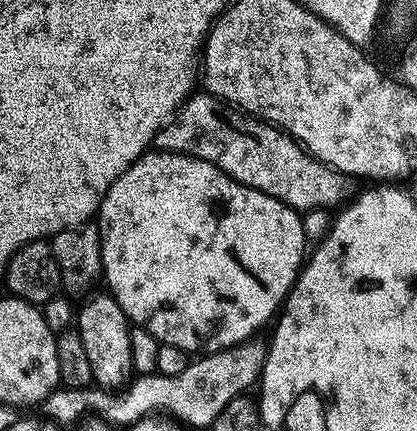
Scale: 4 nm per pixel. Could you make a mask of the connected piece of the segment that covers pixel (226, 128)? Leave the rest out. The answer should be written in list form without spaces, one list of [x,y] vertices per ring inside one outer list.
[[[195,93],[188,98],[187,102],[171,116],[170,123],[159,132],[157,143],[162,150],[173,151],[177,155],[198,155],[200,159],[221,168],[226,175],[233,177],[239,183],[272,195],[300,213],[312,209],[331,209],[331,206],[343,195],[344,176],[340,175],[334,167],[329,167],[315,159],[286,131],[280,131],[278,127],[268,125],[254,117],[232,113],[220,100],[206,93]]]

